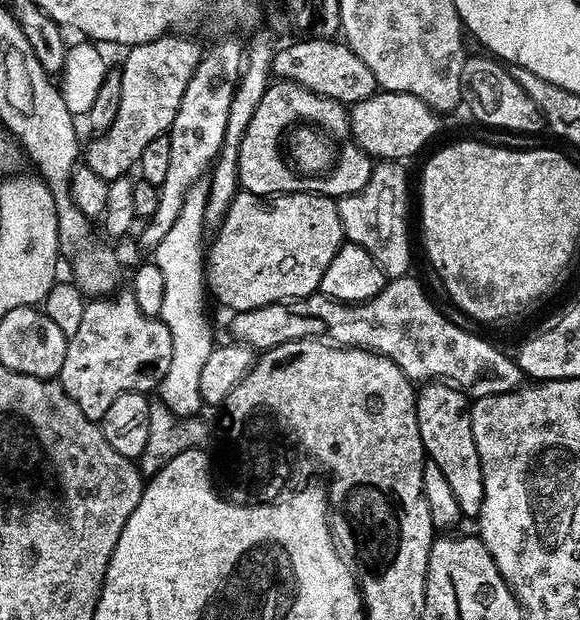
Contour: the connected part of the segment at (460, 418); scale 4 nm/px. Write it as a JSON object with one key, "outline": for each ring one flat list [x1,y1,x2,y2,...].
{"outline":[[448,382,425,383,416,394,416,417,418,434,422,438,427,459,432,460,438,470,442,470,450,490,454,490,454,498,458,498,461,513,465,517,483,513,484,475,472,433,469,397]]}

